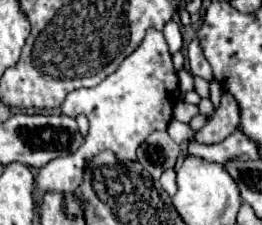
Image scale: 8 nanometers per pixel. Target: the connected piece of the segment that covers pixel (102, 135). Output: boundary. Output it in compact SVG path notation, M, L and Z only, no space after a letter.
M148 29L140 47L130 53L116 73L108 75L100 85L92 89L76 89L68 93L64 103L60 105L62 115L76 119L78 115L86 115L90 121L90 131L84 145L72 153L50 161L50 165L42 167L36 185L40 191L76 191L82 181L84 161L94 157L96 153L110 149L118 159L136 159L138 145L156 129L166 129L172 115L170 109L178 99L178 75L172 65L172 55L168 51L166 39L162 31Z

